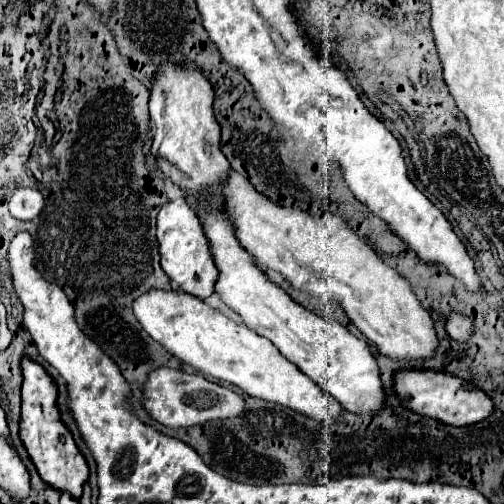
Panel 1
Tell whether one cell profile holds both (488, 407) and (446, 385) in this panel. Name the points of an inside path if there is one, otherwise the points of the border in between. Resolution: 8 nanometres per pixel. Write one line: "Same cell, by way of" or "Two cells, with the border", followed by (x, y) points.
Same cell, by way of (453, 403)

